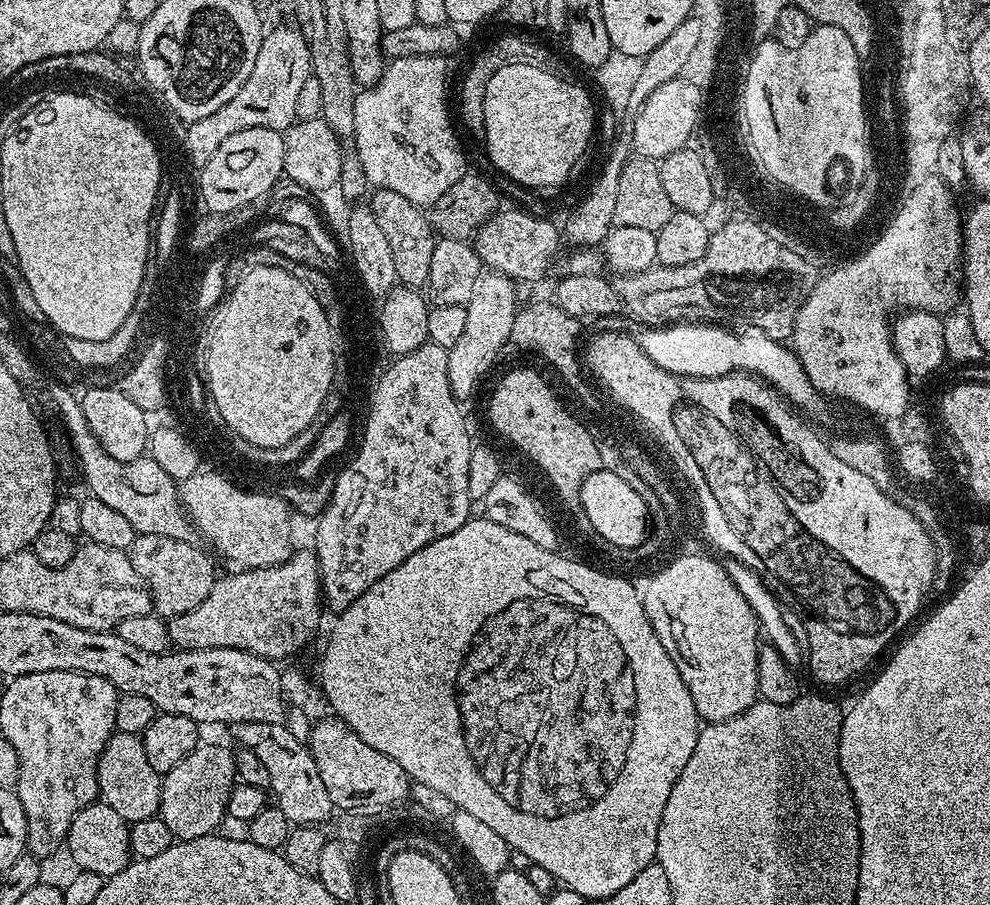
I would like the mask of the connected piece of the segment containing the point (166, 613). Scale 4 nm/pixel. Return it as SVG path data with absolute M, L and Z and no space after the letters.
M158 534L137 536L132 543L132 565L148 587L155 615L171 618L186 614L186 610L194 610L194 606L201 604L206 594L210 594L218 578L218 571L216 572L211 558L202 549L203 547L194 544L178 542L178 538L162 538Z

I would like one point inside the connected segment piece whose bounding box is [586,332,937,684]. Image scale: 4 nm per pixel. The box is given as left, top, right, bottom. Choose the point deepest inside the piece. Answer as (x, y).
(855, 565)

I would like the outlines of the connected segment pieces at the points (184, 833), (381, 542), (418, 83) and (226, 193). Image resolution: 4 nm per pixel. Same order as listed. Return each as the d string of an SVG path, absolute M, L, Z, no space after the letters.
M201 743L174 770L163 773L160 789L160 819L170 826L170 834L176 840L189 840L213 835L224 821L230 802L230 794L238 783L236 758L233 749L220 744Z
M431 342L423 344L418 346L418 350L414 350L410 354L395 357L381 374L364 420L366 422L364 424L364 437L360 440L360 453L344 469L342 467L339 469L334 494L330 498L326 510L320 513L315 521L315 524L317 524L314 551L320 567L322 596L327 607L329 604L333 608L333 613L343 612L346 606L350 606L350 602L354 602L359 596L366 594L366 590L370 590L370 586L374 586L374 582L378 582L378 578L382 578L386 574L390 574L390 570L402 566L402 562L406 562L406 558L410 558L410 554L418 554L418 550L422 550L422 546L430 546L430 542L454 534L454 530L462 527L473 515L474 501L470 494L469 475L470 454L474 447L474 439L472 440L471 434L468 433L468 420L464 417L464 412L460 408L463 408L461 401L457 400L454 390L450 386L447 348Z
M397 56L385 67L378 83L365 87L354 102L354 145L356 144L354 154L362 162L362 168L366 170L369 185L373 189L395 190L421 208L431 207L434 201L442 198L442 194L446 194L446 190L450 190L450 186L454 186L454 182L458 182L458 178L462 178L466 171L464 152L460 149L460 140L456 137L455 130L452 129L454 116L453 113L452 116L448 113L448 63L443 56Z
M269 128L238 130L238 134L230 134L230 138L226 138L218 150L214 150L210 162L199 169L198 196L204 199L205 206L212 214L217 214L221 209L235 208L244 201L265 198L285 175L283 156L284 136L281 133Z

